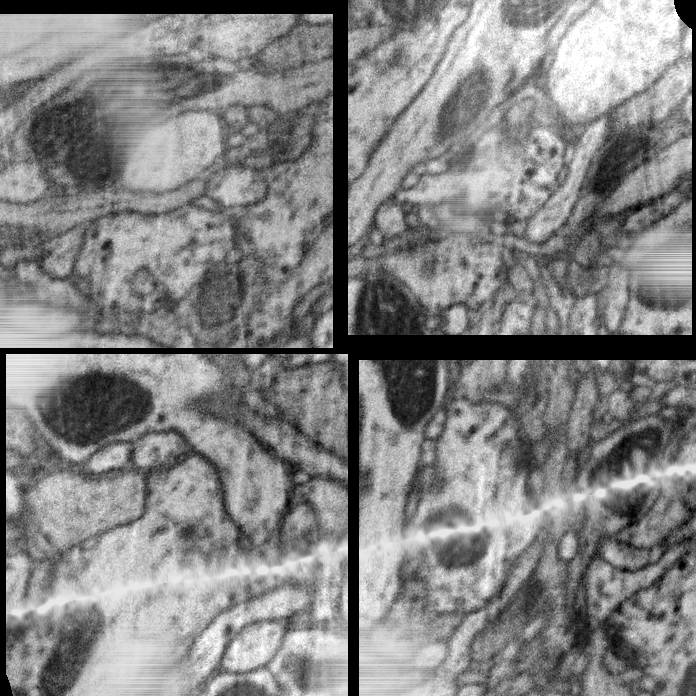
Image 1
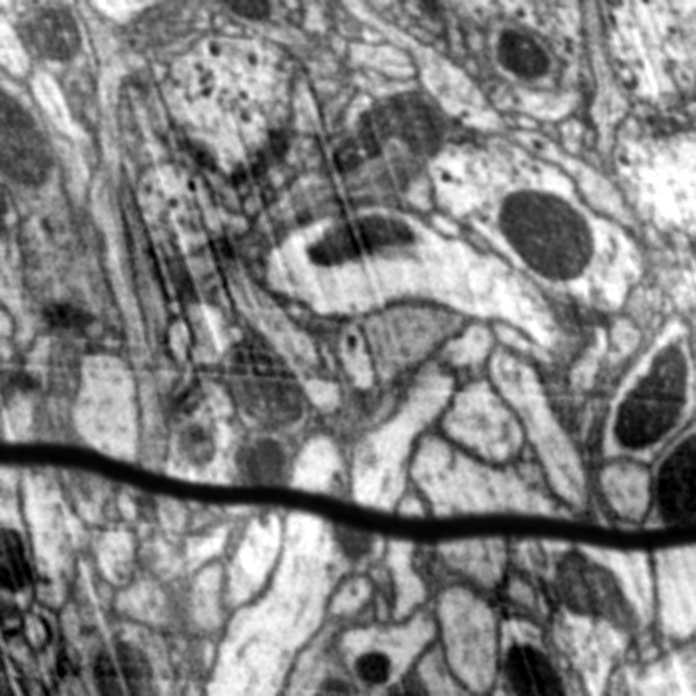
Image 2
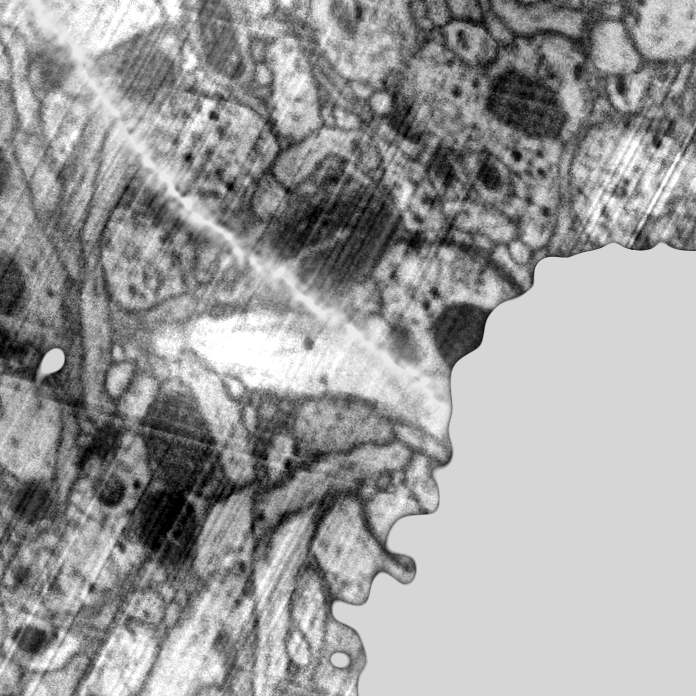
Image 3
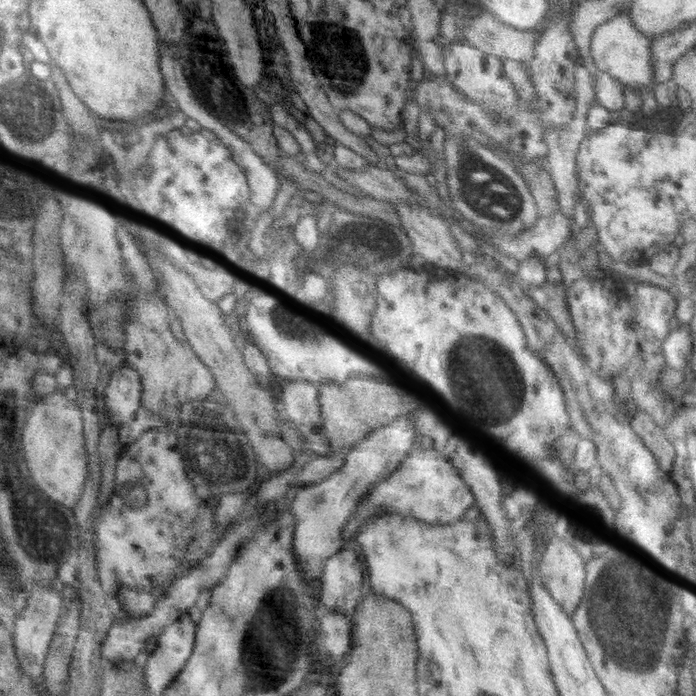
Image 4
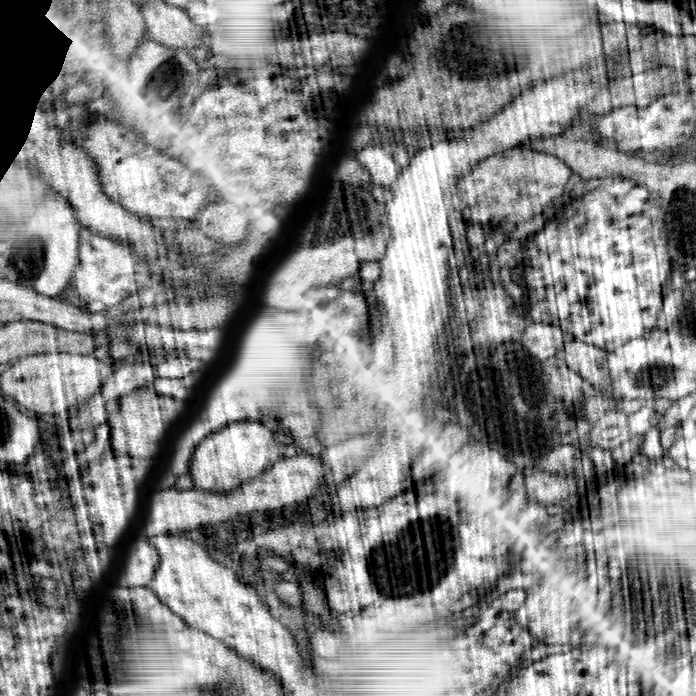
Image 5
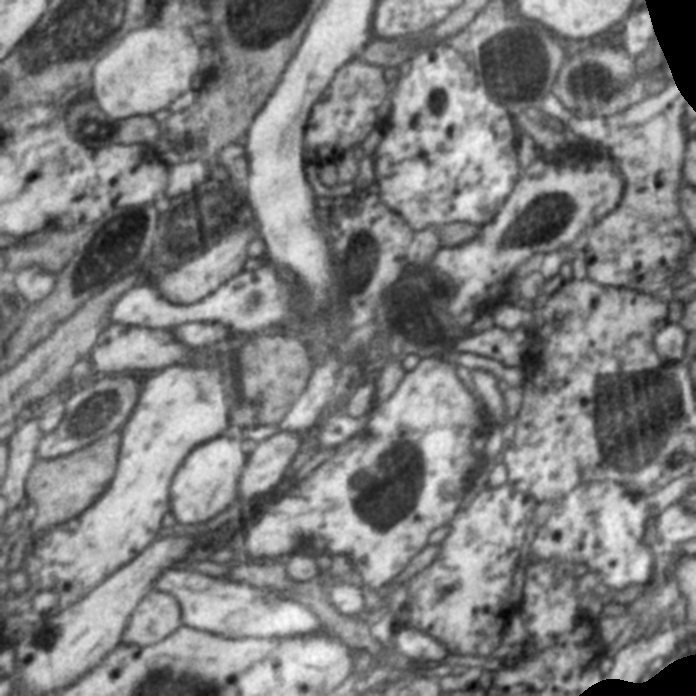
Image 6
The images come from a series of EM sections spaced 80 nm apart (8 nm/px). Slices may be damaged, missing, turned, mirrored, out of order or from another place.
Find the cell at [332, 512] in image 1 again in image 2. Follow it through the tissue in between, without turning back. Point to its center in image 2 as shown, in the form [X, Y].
[476, 344]

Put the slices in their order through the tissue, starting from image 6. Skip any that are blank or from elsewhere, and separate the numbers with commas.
6, 5, 3, 2, 4, 1

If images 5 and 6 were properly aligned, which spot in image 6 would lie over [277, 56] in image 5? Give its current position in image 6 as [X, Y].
[27, 101]

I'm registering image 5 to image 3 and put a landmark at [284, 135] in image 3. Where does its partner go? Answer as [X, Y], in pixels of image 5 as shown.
[623, 356]

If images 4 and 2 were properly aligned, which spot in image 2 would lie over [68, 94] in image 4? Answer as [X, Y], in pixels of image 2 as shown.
[92, 14]

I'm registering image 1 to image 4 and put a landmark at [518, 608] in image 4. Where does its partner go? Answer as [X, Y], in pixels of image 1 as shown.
[199, 616]

